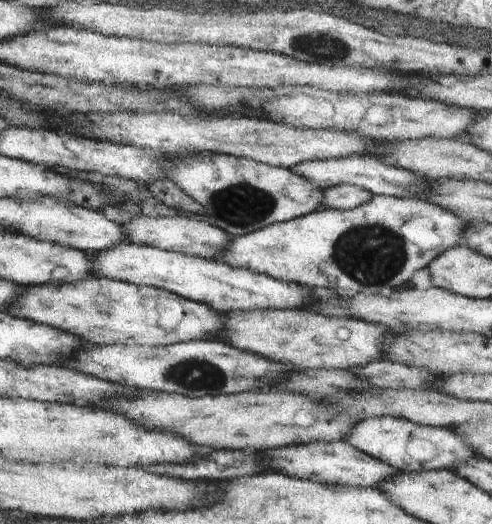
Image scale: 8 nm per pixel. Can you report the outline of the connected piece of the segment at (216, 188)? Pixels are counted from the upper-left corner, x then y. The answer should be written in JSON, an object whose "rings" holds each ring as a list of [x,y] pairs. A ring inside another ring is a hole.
{"rings":[[[206,151],[184,155],[168,162],[166,179],[201,204],[208,216],[218,220],[216,226],[232,238],[256,232],[270,224],[286,223],[323,208],[323,191],[318,184],[298,176],[291,169],[261,164],[245,157]]]}

